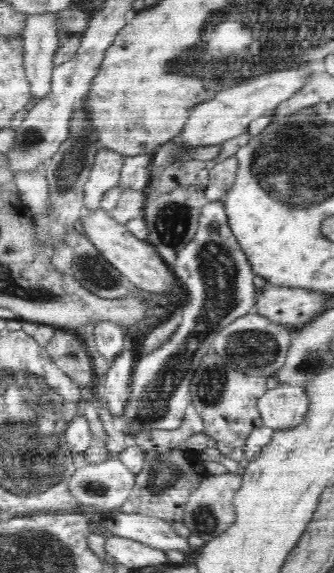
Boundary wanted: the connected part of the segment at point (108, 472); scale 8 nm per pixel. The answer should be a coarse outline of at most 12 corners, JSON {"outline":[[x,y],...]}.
{"outline":[[73,454],[77,504],[112,512],[136,475],[117,456],[92,464]]}

